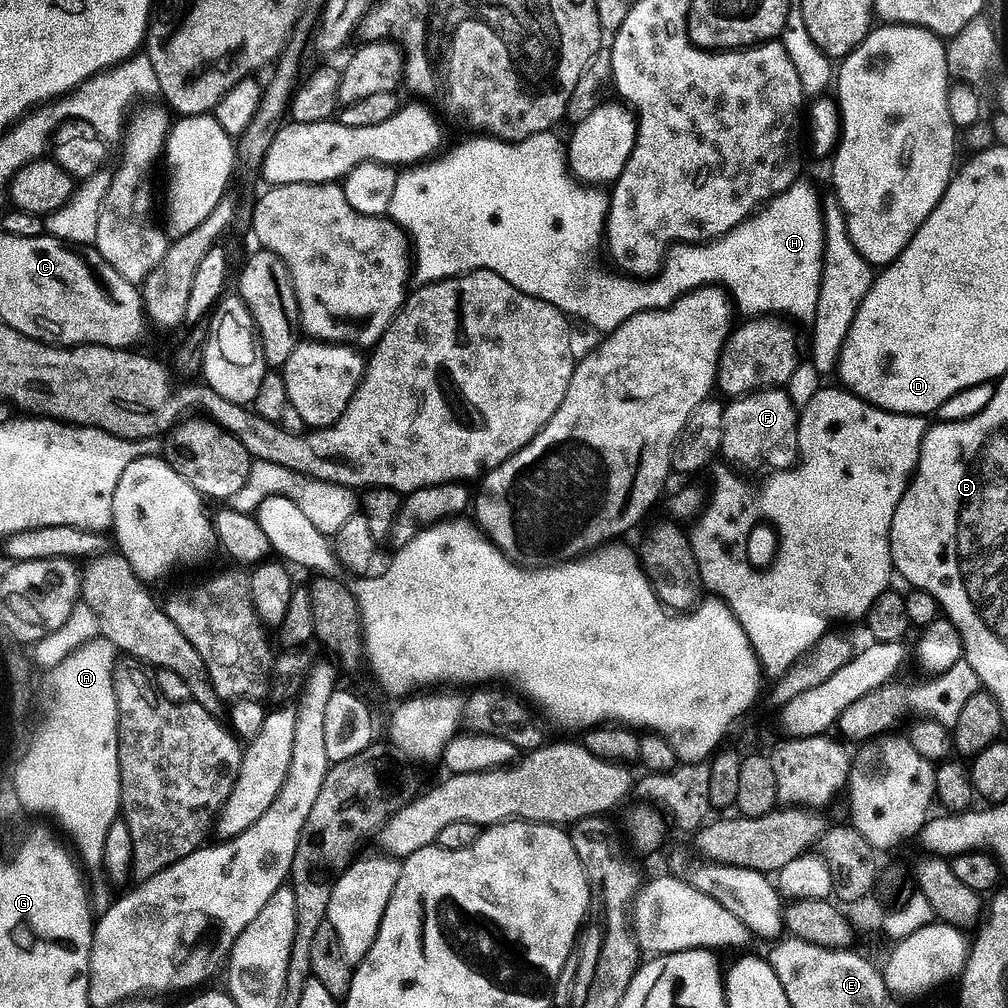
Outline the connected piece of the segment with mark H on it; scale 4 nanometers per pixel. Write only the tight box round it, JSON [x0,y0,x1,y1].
[388,131,824,334]

